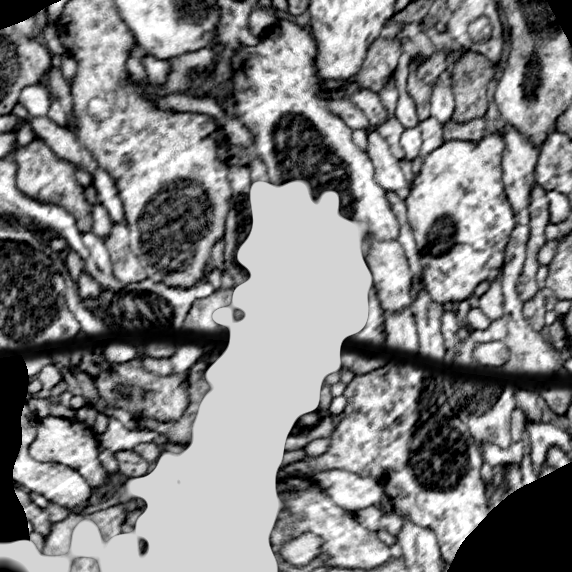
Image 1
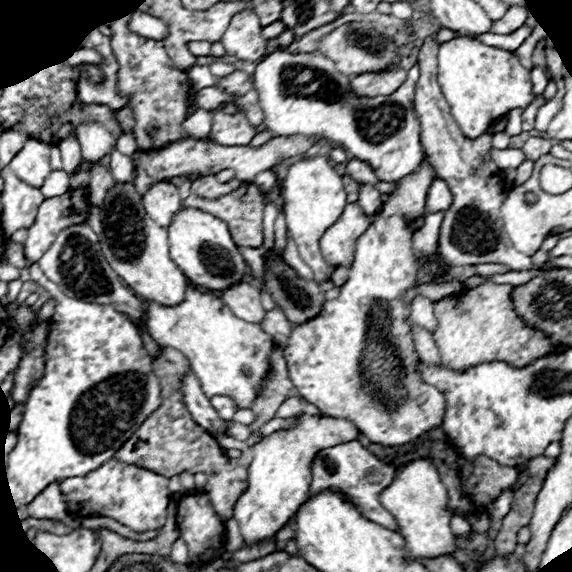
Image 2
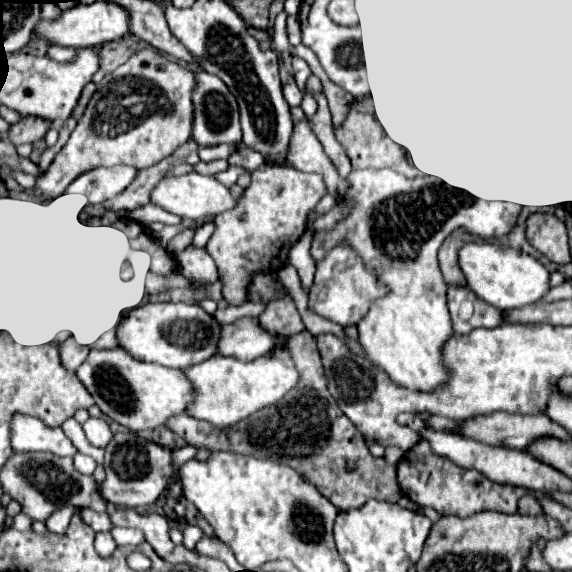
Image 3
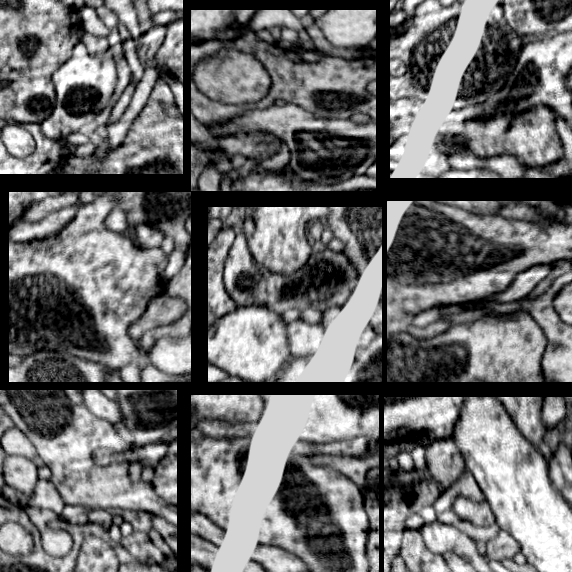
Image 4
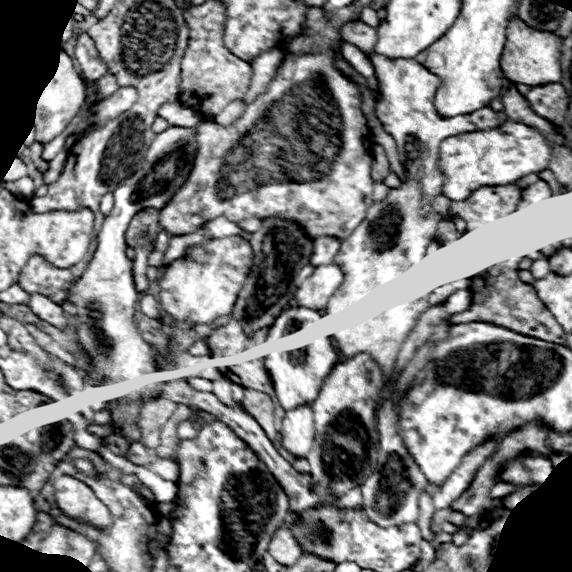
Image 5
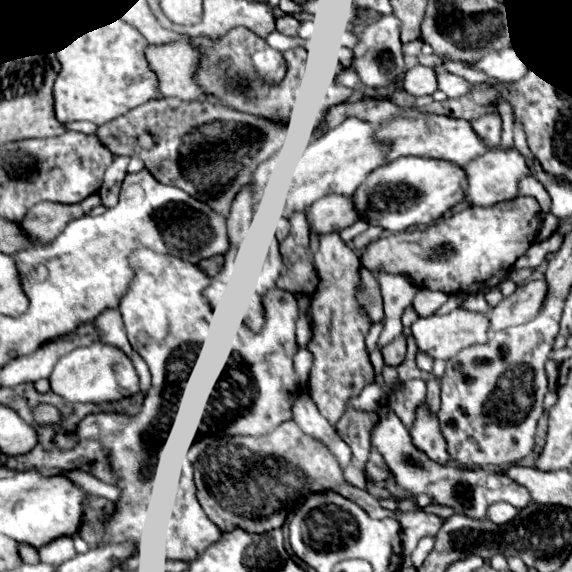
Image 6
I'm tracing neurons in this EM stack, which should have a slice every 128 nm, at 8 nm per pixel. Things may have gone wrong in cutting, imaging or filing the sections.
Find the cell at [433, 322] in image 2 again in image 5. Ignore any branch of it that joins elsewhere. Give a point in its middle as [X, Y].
[235, 109]

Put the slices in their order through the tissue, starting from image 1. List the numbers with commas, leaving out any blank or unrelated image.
1, 4, 5, 2, 3, 6

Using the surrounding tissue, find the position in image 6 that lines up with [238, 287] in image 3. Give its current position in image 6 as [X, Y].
[340, 269]

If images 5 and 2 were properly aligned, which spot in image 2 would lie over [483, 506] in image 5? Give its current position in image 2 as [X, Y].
[17, 325]

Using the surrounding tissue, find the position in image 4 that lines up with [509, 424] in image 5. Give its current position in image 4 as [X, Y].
[268, 550]

